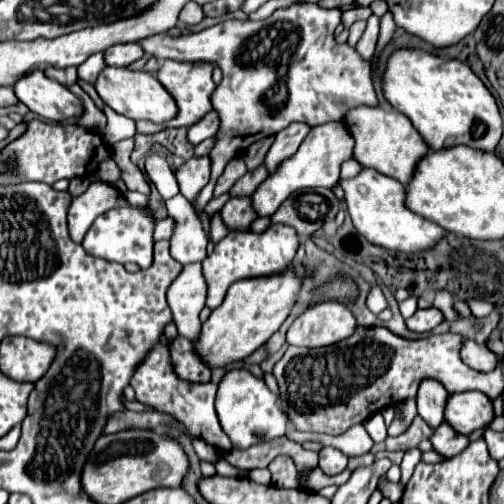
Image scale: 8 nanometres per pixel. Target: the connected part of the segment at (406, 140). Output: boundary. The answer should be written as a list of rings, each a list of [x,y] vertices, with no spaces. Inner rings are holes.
[[[353,107],[345,115],[343,125],[347,127],[351,137],[355,139],[353,157],[363,167],[371,167],[387,177],[401,181],[403,185],[409,183],[409,179],[415,171],[415,163],[419,163],[419,159],[429,149],[427,143],[421,139],[421,135],[411,125],[411,121],[403,113],[393,111],[393,109],[387,111],[381,107]]]

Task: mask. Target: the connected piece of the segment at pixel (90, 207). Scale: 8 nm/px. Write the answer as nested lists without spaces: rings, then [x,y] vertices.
[[[95,181],[91,183],[81,195],[73,197],[69,209],[67,209],[67,225],[69,225],[69,237],[75,243],[81,243],[87,227],[105,211],[113,207],[129,205],[123,195],[109,183]]]

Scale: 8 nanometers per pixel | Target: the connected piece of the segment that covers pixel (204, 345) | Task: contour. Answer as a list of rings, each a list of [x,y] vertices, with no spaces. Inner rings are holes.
[[[289,267],[283,275],[243,279],[243,281],[233,283],[229,287],[227,297],[221,303],[221,307],[213,309],[209,319],[201,325],[199,339],[193,343],[193,347],[197,349],[195,355],[201,355],[199,359],[207,359],[203,363],[209,369],[227,367],[231,363],[237,363],[237,361],[243,361],[245,357],[249,357],[289,317],[291,307],[301,289],[301,277],[303,275],[295,275],[293,269]]]

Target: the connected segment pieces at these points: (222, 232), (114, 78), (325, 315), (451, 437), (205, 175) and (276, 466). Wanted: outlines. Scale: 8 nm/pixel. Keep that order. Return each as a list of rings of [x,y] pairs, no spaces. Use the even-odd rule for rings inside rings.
[[[217,213],[217,215],[211,219],[209,241],[211,241],[211,243],[219,243],[227,233],[229,233],[229,229],[223,225],[223,221],[221,221],[221,217],[219,217],[219,213]]]
[[[105,67],[99,73],[93,87],[99,93],[99,97],[105,101],[105,105],[109,105],[115,113],[125,115],[133,121],[145,119],[145,121],[153,121],[153,123],[165,123],[177,115],[175,99],[147,71],[131,71],[127,67]]]
[[[325,301],[301,313],[287,331],[287,343],[297,347],[327,347],[351,337],[357,329],[353,313],[337,301]]]
[[[441,423],[437,429],[433,429],[429,441],[433,445],[433,451],[437,451],[445,459],[451,459],[453,455],[461,453],[469,445],[469,439],[455,433],[447,423]]]
[[[193,157],[185,161],[179,169],[175,169],[175,179],[179,183],[179,193],[193,203],[197,193],[209,181],[209,157]]]
[[[281,455],[273,459],[269,463],[269,471],[271,471],[271,483],[279,489],[301,489],[299,481],[297,481],[296,465],[287,455]]]

